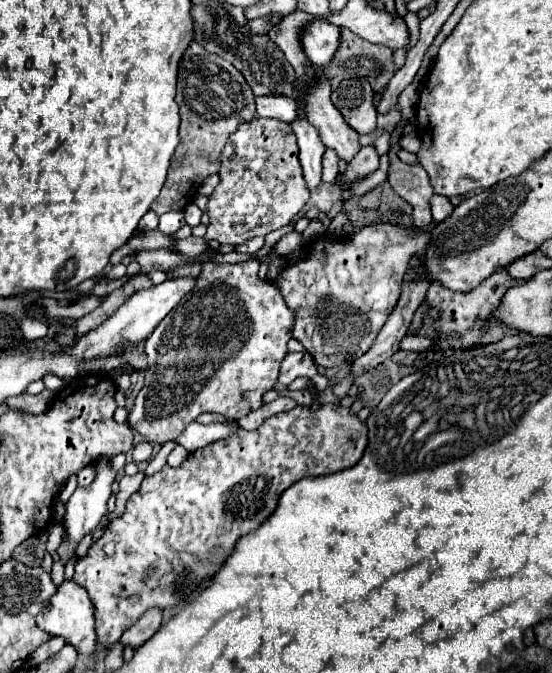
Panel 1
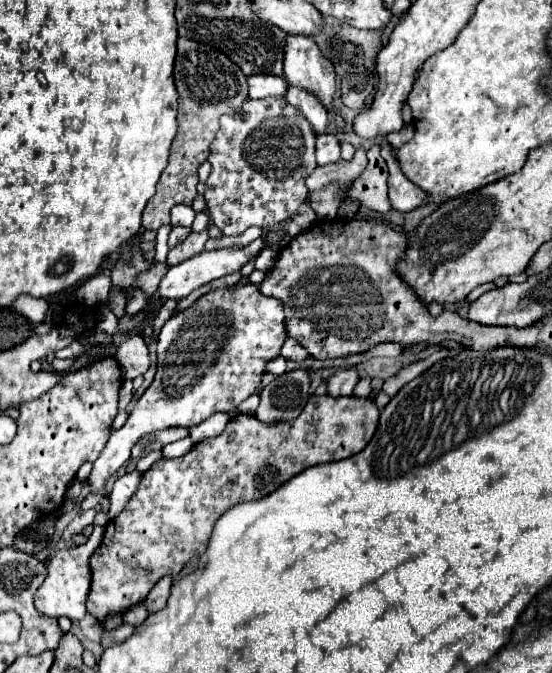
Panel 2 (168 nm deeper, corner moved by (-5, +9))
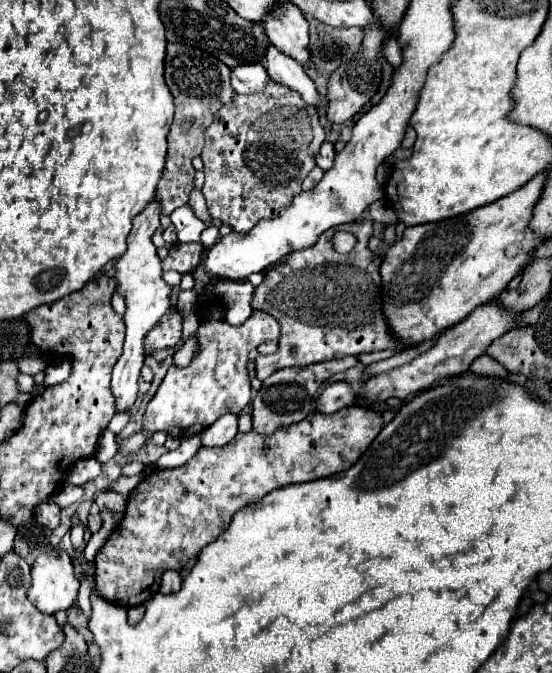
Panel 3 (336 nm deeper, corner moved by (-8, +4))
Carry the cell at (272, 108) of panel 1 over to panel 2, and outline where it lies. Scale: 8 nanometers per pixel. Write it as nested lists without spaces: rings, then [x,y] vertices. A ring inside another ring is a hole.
[[[252,75],[252,77],[248,77],[250,99],[286,97],[286,91],[288,91],[288,83],[284,77],[276,77],[276,75]]]

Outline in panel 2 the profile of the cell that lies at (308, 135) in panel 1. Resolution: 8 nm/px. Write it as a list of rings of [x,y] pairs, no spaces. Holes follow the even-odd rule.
[[[288,85],[288,95],[286,95],[286,101],[290,105],[294,105],[298,111],[302,111],[302,115],[308,119],[308,123],[312,125],[316,137],[324,135],[326,133],[326,125],[328,125],[328,113],[326,109],[320,105],[320,101],[310,95],[308,91],[302,91],[298,87],[292,87]]]

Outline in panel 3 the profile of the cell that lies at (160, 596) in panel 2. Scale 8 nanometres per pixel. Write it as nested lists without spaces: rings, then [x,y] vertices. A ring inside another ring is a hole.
[[[167,570],[163,574],[163,582],[161,582],[161,590],[163,594],[171,594],[171,592],[179,592],[181,588],[181,576],[177,570]]]

